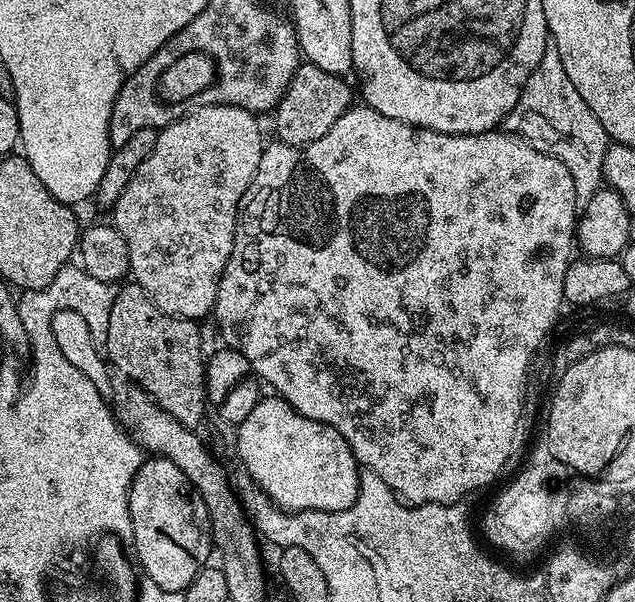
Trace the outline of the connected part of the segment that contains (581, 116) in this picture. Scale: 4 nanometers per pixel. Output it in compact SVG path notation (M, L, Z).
M552 41L546 45L531 77L527 77L527 85L523 85L523 93L519 93L519 101L505 118L503 127L527 140L535 149L554 155L567 165L571 181L575 181L578 204L591 201L591 197L603 186L603 157L611 142L609 134L603 125L599 125L599 117L587 109L587 101L579 97L579 89L575 89L575 81L567 77L567 69L563 69L563 61Z

